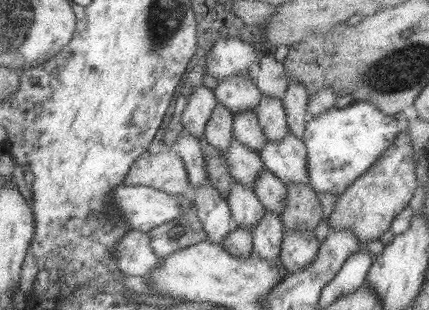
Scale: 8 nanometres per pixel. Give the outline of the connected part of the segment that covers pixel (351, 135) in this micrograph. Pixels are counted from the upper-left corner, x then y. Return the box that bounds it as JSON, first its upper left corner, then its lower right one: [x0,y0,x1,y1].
[303,101,400,196]

